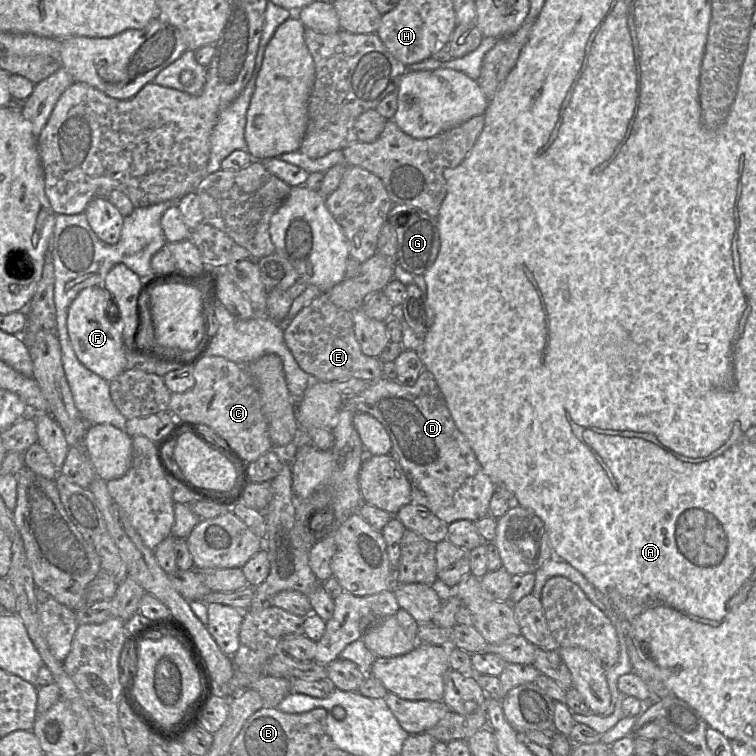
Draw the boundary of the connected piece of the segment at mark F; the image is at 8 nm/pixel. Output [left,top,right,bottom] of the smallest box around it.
[67,286,128,382]

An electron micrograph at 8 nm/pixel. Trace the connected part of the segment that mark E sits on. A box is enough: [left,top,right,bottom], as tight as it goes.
[283,293,383,382]

